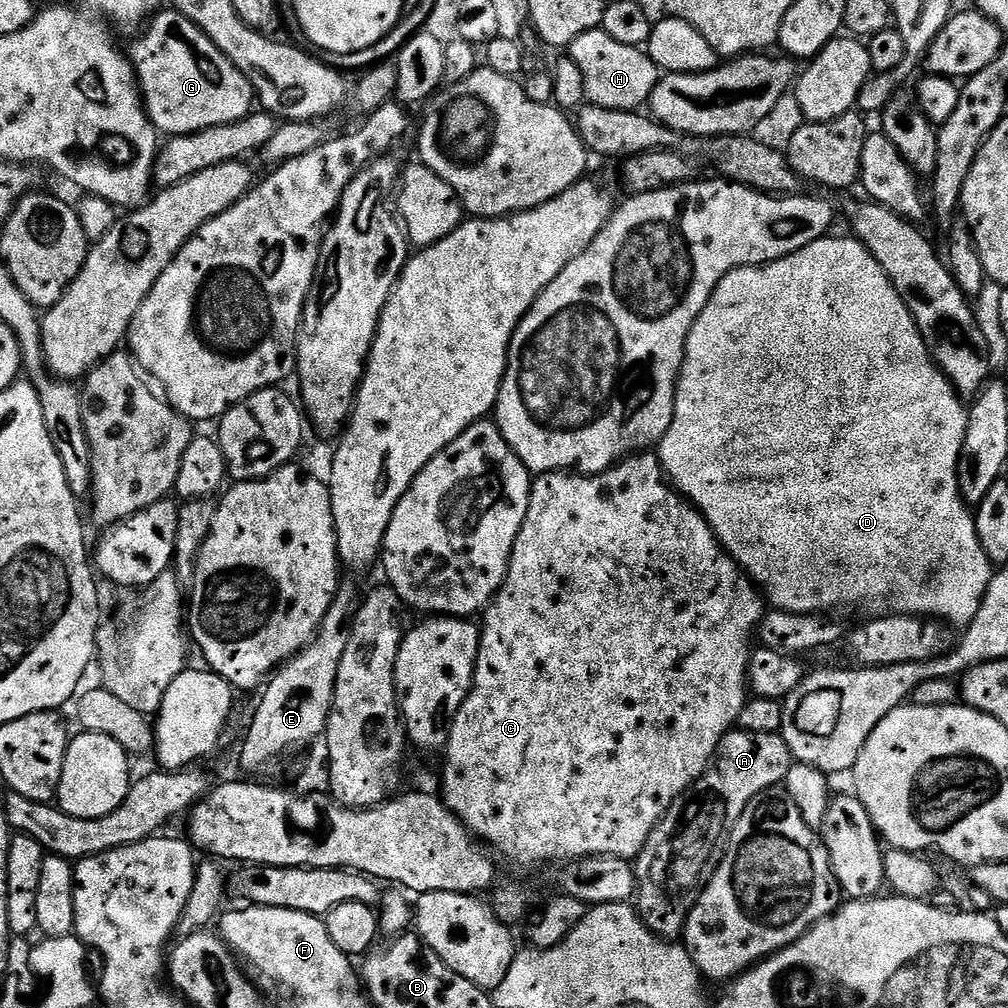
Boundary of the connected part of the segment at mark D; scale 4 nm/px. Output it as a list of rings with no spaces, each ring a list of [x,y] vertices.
[[[825,238],[810,242],[810,246],[798,250],[786,258],[776,260],[772,264],[762,264],[754,268],[736,268],[730,274],[726,274],[726,278],[722,278],[722,282],[714,290],[714,294],[708,299],[708,304],[702,310],[702,314],[688,332],[688,341],[684,347],[684,365],[680,368],[680,379],[676,382],[674,414],[668,432],[658,445],[660,462],[664,465],[667,479],[674,485],[676,491],[708,519],[708,524],[716,531],[716,537],[723,544],[724,551],[744,569],[752,583],[763,593],[767,603],[773,609],[781,612],[828,614],[831,613],[828,612],[831,608],[856,608],[859,604],[889,604],[892,607],[889,609],[896,614],[935,618],[948,626],[953,626],[952,624],[967,626],[978,614],[980,603],[983,602],[984,595],[988,593],[988,587],[994,575],[993,562],[986,554],[976,533],[976,518],[973,509],[964,501],[964,495],[960,493],[960,455],[962,454],[962,442],[966,438],[968,429],[968,408],[955,386],[947,380],[944,373],[932,361],[922,334],[918,330],[910,310],[904,304],[904,297],[898,294],[898,290],[892,285],[880,263],[865,250],[859,240],[855,238],[832,239]]]

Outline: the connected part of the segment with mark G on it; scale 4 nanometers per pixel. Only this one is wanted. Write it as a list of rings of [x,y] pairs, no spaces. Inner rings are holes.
[[[161,10],[147,21],[144,30],[132,44],[130,59],[136,70],[144,110],[161,133],[168,132],[169,137],[190,136],[203,128],[233,124],[253,111],[252,83],[232,65],[222,50],[218,50],[218,46],[214,46],[214,42],[210,42],[203,30],[190,22],[190,18],[175,10]]]

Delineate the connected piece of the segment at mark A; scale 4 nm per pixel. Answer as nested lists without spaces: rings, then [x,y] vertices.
[[[733,730],[722,738],[716,751],[714,766],[709,767],[704,775],[699,776],[695,784],[689,786],[668,807],[666,814],[660,820],[660,825],[650,834],[646,846],[634,861],[636,869],[634,907],[640,913],[642,922],[654,935],[669,942],[681,939],[690,910],[694,910],[694,906],[700,901],[700,896],[706,890],[710,878],[714,878],[722,862],[738,818],[742,818],[746,806],[750,806],[755,796],[762,794],[768,788],[783,785],[793,763],[790,746],[786,746],[780,732],[754,734],[743,730]]]

